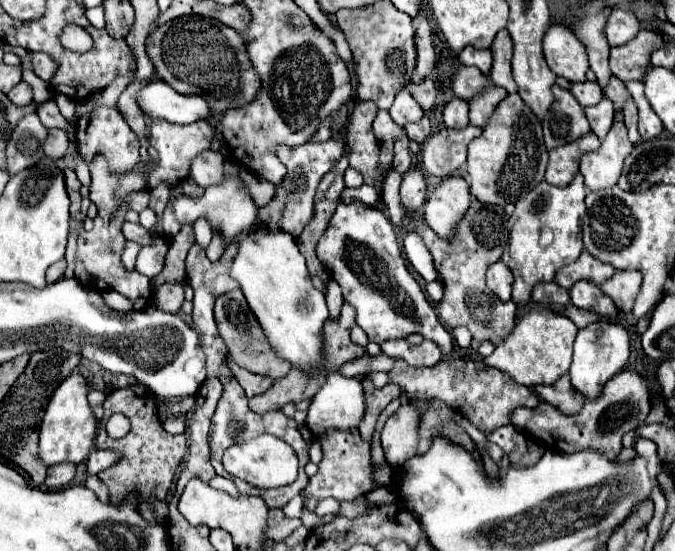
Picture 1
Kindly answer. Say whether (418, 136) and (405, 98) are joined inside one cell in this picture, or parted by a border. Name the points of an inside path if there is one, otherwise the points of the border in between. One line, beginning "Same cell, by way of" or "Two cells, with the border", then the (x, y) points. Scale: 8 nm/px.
Two cells, with the border (404, 128), (407, 127), (409, 124), (420, 122), (421, 118), (423, 118), (423, 116), (427, 114)

